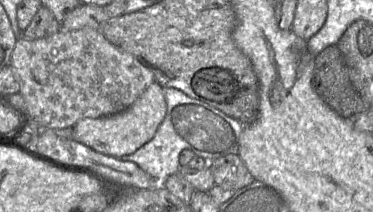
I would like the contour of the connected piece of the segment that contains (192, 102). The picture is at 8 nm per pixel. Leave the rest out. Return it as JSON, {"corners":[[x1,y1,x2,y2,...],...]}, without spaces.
{"corners":[[163,87,163,92,167,103,166,116,159,125,154,137,134,153,125,155,121,159,136,163,154,179,164,181,168,176,178,172,180,167,179,155,184,149,189,149,196,156,203,157,208,161,213,161,229,154,238,154,240,136,245,128,242,122,226,115,205,102,188,96,179,89]]}

